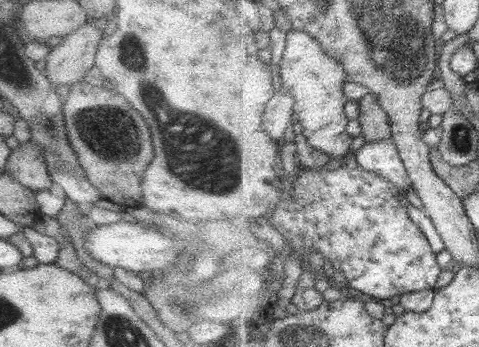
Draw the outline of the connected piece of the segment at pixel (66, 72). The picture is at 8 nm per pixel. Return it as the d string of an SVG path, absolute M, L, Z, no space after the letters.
M93 20L87 21L77 30L65 37L64 41L52 48L51 53L44 60L47 64L44 75L51 82L51 86L57 89L59 85L70 87L85 78L85 75L96 63L96 52L100 43L104 40L104 31L95 25Z

